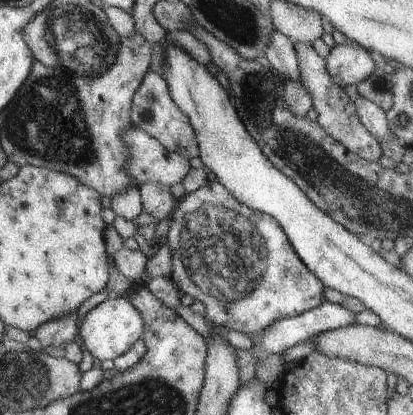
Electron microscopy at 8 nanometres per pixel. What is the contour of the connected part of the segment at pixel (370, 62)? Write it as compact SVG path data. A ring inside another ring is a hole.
M337 44L326 58L327 72L335 84L347 85L363 82L375 70L375 57L361 45Z

